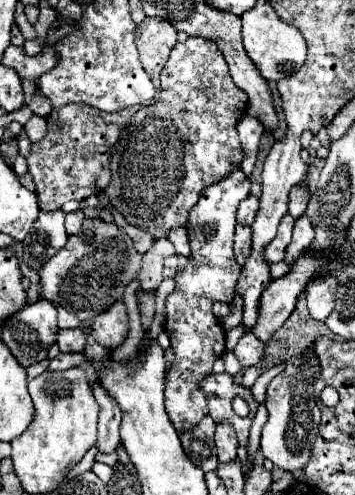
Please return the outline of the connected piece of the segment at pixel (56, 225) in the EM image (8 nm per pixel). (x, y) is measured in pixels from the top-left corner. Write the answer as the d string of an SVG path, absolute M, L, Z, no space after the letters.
M40 211L36 223L32 225L28 237L24 239L24 259L28 267L40 269L48 257L62 249L68 241L64 229L64 213L58 211Z

